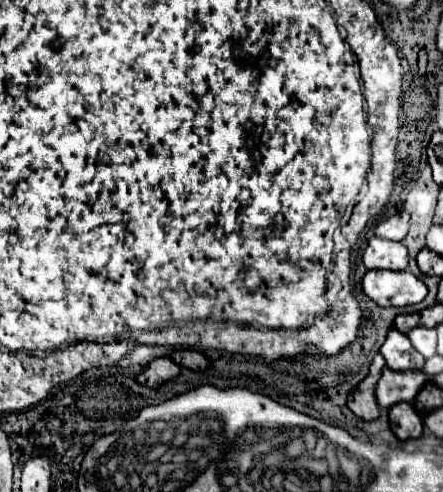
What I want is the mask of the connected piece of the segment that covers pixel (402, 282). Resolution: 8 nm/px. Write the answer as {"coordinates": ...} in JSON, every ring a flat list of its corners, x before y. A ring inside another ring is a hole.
{"coordinates":[[367,271,363,291,381,307,403,307,419,303,427,295,427,285,411,271]]}

